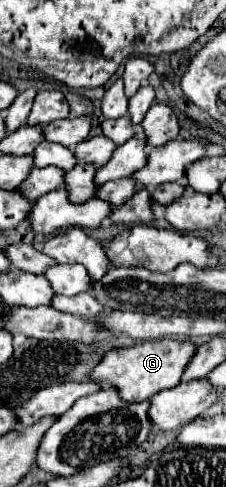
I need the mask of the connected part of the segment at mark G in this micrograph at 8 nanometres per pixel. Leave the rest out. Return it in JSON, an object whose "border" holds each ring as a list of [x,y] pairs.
{"border":[[[173,338],[145,340],[129,348],[115,348],[105,354],[105,358],[95,366],[89,378],[97,382],[113,382],[119,388],[119,396],[127,402],[143,402],[155,396],[157,392],[173,388],[181,382],[183,368],[187,366],[187,360],[191,360],[191,356],[195,354],[195,348],[197,346],[191,340]]]}

